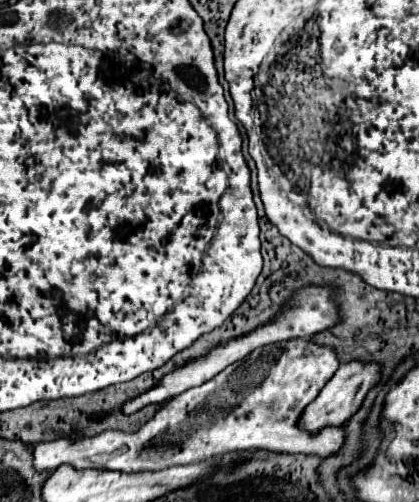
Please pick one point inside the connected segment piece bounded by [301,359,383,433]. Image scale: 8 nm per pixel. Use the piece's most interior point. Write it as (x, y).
(342, 397)

